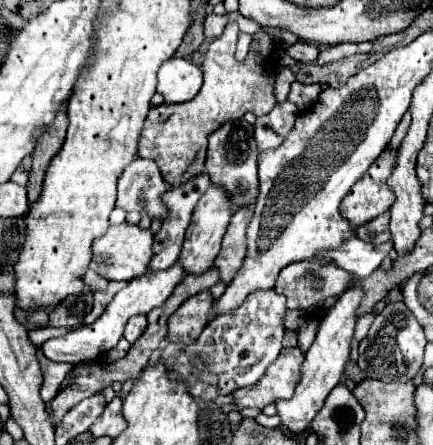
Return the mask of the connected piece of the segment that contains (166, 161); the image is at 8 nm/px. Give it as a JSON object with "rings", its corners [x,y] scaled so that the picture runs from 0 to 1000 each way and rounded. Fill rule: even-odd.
{"rings":[[[529,47],[515,79],[501,83],[469,133],[469,169],[473,187],[460,213],[432,231],[413,236],[367,236],[353,240],[339,258],[326,312],[321,312],[321,353],[353,357],[372,393],[390,416],[418,416],[446,393],[469,389],[473,344],[478,344],[478,308],[501,294],[515,276],[557,267],[570,249],[584,249],[594,263],[617,258],[626,240],[635,240],[635,164],[617,164],[612,137],[626,133],[640,97],[612,70],[594,70],[584,79],[584,97],[594,97],[594,115],[580,110],[561,137],[543,133],[543,97],[547,97],[552,61],[543,47]]]}

